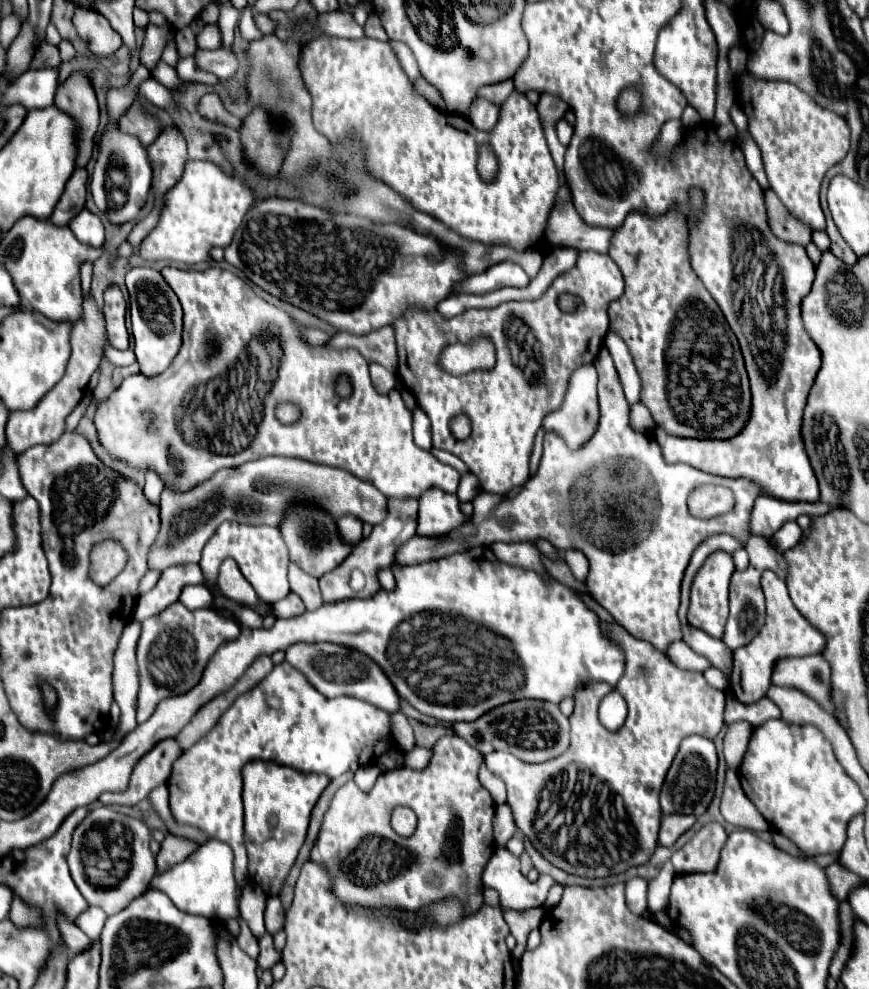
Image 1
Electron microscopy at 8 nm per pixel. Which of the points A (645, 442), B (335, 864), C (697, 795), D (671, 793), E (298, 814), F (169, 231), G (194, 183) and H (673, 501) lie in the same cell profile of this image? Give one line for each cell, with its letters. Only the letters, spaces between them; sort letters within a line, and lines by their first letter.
A H
B
C D
E
F G

